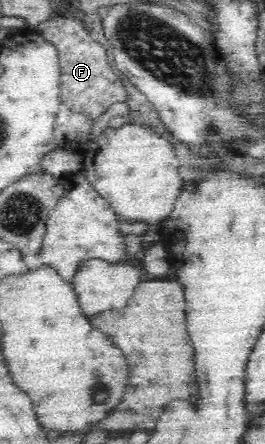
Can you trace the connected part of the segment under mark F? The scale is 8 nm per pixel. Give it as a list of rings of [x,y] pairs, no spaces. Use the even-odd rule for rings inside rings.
[[[52,16],[38,25],[37,32],[58,51],[60,103],[71,113],[78,113],[93,123],[115,103],[127,102],[129,95],[121,79],[113,72],[107,58],[107,45],[96,40],[81,19]]]

